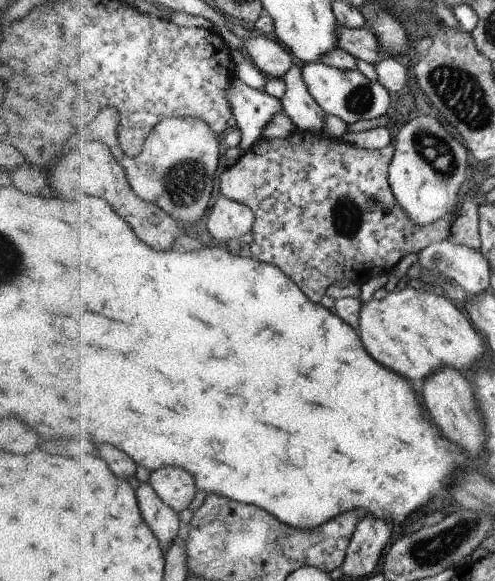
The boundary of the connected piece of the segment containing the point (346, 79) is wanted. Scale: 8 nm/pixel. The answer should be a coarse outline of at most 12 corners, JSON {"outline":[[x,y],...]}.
{"outline":[[304,66],[324,113],[347,124],[385,115],[388,89],[358,69]]}

